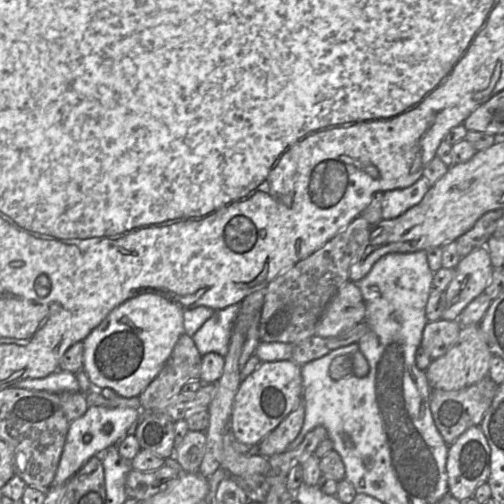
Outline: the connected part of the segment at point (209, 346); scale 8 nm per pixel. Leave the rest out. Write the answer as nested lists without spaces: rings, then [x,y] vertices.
[[[239,304],[214,311],[214,314],[192,336],[202,356],[210,352],[226,356],[233,323],[238,312]]]

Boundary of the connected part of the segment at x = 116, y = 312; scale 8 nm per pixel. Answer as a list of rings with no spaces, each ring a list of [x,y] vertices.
[[[152,293],[133,297],[111,310],[83,340],[83,370],[91,384],[111,388],[124,398],[138,397],[157,377],[171,355],[175,344],[184,334],[184,308],[175,302]]]

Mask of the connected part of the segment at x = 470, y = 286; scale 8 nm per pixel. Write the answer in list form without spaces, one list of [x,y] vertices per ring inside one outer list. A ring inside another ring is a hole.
[[[480,247],[461,258],[455,268],[455,276],[445,293],[442,320],[457,320],[476,297],[483,294],[488,286],[494,268],[486,247]]]

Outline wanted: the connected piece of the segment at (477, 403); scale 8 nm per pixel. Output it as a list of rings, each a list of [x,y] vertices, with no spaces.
[[[487,375],[479,382],[464,389],[454,391],[432,390],[430,397],[432,417],[438,431],[448,445],[454,443],[468,428],[480,425],[499,386]]]

